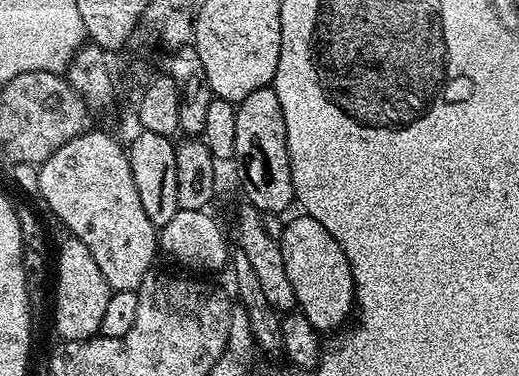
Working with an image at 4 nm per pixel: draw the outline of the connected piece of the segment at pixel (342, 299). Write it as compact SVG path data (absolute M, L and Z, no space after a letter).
M305 213L298 219L286 220L279 248L283 261L291 273L291 284L298 310L319 333L342 328L343 317L353 311L353 284L351 266L337 241L321 225Z

